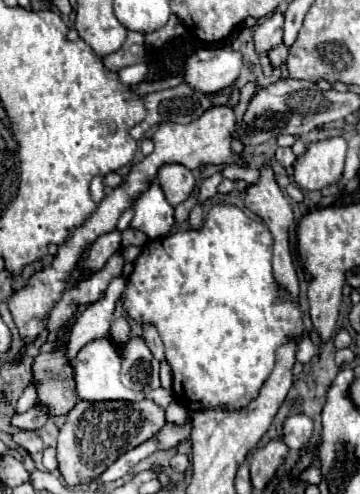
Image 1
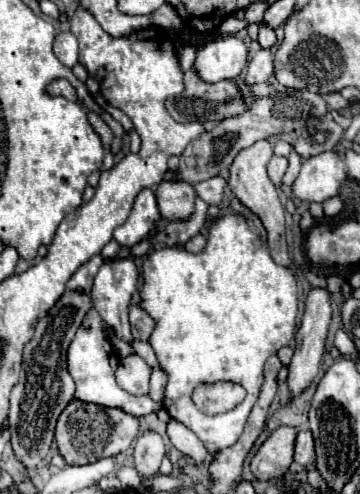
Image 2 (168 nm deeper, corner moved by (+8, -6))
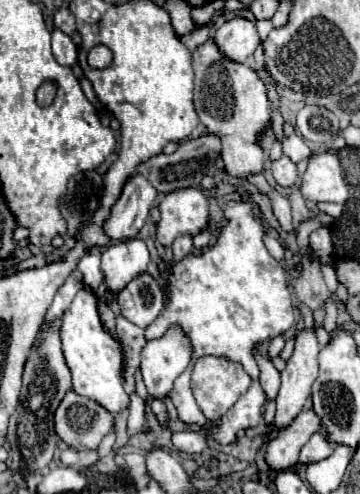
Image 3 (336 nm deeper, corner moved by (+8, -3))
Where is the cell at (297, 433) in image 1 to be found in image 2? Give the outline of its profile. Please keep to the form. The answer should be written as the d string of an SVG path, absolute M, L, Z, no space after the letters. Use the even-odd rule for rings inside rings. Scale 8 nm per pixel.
M300 430L296 434L296 444L294 444L294 462L298 464L310 464L314 462L314 440L310 430Z

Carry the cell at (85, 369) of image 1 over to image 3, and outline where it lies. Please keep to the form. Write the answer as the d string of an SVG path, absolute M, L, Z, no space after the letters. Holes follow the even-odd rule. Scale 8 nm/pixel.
M90 287L80 289L76 293L72 305L62 315L60 327L62 339L62 353L72 371L72 389L78 395L84 395L110 413L118 413L128 407L128 395L120 385L120 371L122 371L122 347L120 343L102 327L98 317L98 297ZM98 345L108 345L108 355L98 351Z

